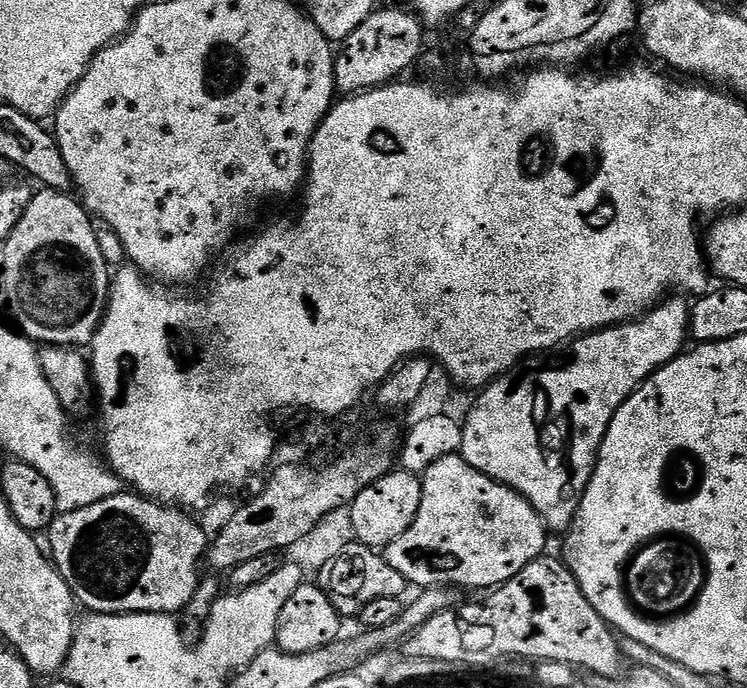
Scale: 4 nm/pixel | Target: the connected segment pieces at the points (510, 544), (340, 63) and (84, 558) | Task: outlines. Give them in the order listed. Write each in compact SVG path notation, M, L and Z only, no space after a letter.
M455 454L438 458L436 462L422 473L422 487L424 493L420 499L418 514L414 518L414 522L408 527L406 534L394 538L394 542L390 542L387 548L383 549L382 552L386 558L386 562L390 562L390 566L394 566L394 570L398 570L398 574L402 574L402 578L406 578L409 585L416 587L417 584L417 589L420 590L425 588L438 588L441 586L451 586L453 589L468 587L488 590L504 584L512 578L514 574L520 573L530 562L539 559L540 556L545 553L547 549L545 546L548 528L544 519L536 513L535 506L533 506L526 497L520 495L520 493L514 491L512 488L508 488L505 484L496 483L496 481L491 480L486 474L479 472L474 466L467 464L463 456Z
M404 6L383 8L368 15L362 22L362 26L358 26L358 30L354 30L354 34L346 37L341 47L344 49L341 52L339 49L336 56L336 65L334 66L336 90L345 97L399 81L403 77L400 75L416 59L419 61L425 51L424 31L426 28L419 15Z
M122 490L110 498L102 498L102 502L94 502L94 506L86 506L82 510L65 512L57 515L56 521L46 530L50 549L50 559L55 564L57 571L72 588L75 599L88 607L87 611L101 616L118 616L126 612L162 612L165 614L180 614L180 611L191 602L200 588L200 564L205 563L210 547L210 536L204 533L204 528L192 516L187 516L187 511L173 506L168 502L153 500L147 496L141 496L135 490Z

